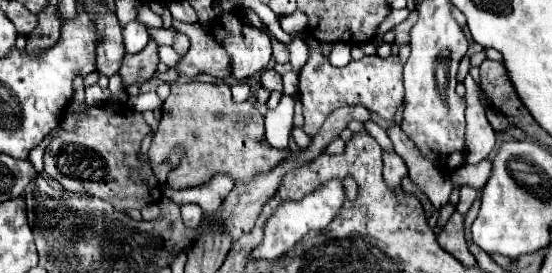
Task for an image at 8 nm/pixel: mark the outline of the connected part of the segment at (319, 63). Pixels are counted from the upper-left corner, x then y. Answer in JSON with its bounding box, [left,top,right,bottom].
[298,37,404,137]

